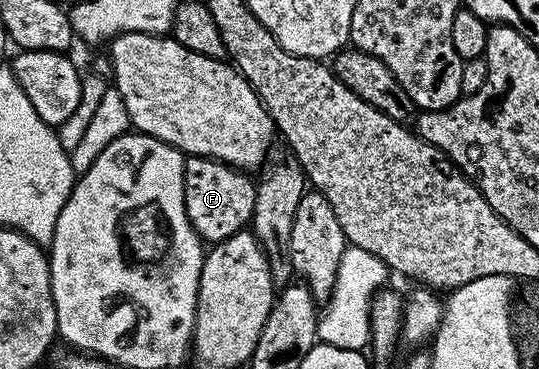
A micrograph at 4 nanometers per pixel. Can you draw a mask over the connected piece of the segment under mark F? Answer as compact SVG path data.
M189 156L185 161L185 209L191 226L198 236L205 242L225 240L242 231L253 219L253 207L255 206L256 183L244 176L244 171L230 166L220 160L214 160L208 156Z

